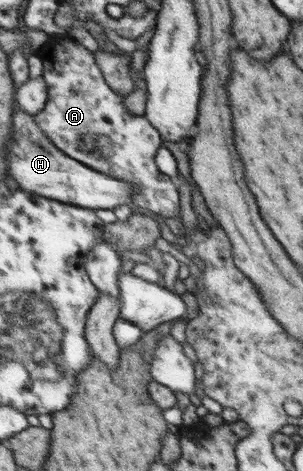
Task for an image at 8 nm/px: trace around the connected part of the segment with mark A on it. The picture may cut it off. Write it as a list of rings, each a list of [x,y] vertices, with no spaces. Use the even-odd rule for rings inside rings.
[[[55,34],[49,36],[49,41],[38,52],[43,60],[43,76],[49,87],[48,105],[35,116],[40,128],[62,149],[76,161],[83,161],[85,166],[109,174],[132,185],[134,189],[134,205],[149,209],[154,213],[168,218],[176,218],[179,213],[177,191],[171,185],[169,177],[159,170],[155,157],[163,146],[162,133],[147,119],[145,115],[133,115],[127,109],[124,97],[115,93],[107,83],[106,77],[99,68],[95,53],[85,49],[83,45],[69,37],[61,38]]]

